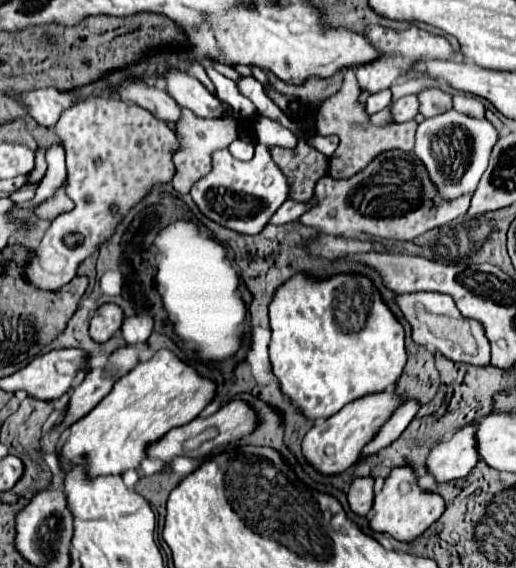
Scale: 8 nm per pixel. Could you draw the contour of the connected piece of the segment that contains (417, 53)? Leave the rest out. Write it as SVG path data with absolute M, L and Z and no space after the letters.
M370 26L368 40L370 40L370 44L374 44L374 48L378 48L378 52L382 52L382 56L374 64L364 64L362 68L356 68L356 80L358 80L360 90L366 90L370 94L390 88L390 84L396 80L396 76L406 72L410 68L410 64L414 64L414 60L428 60L428 58L448 60L454 56L454 50L446 38L426 32L426 30L418 30L414 26L412 26L412 32L410 30L408 32L390 32L382 26Z

